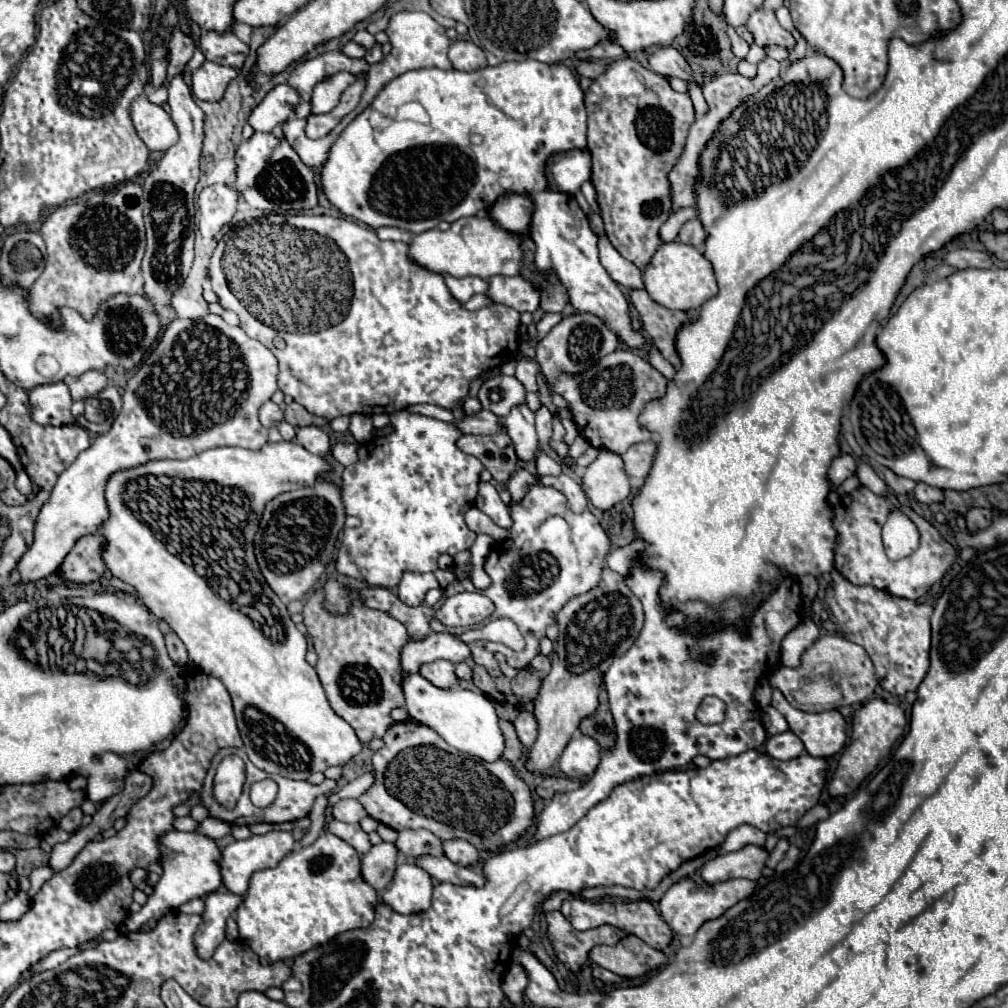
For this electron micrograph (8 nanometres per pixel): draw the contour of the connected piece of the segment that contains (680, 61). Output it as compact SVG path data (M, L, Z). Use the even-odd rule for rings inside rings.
M657 47L649 53L649 69L663 77L679 77L683 81L691 79L693 71L675 47Z

